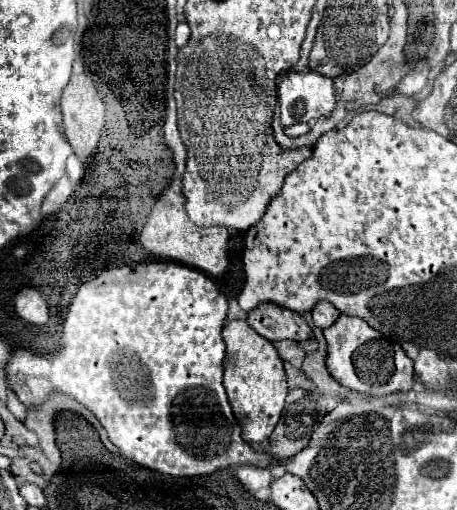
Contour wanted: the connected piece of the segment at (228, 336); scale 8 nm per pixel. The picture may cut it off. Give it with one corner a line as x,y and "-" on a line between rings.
231,320
223,328
223,340
227,344
225,354
225,378
223,386
229,396
233,414
243,430
245,442
263,442
279,422
283,402
287,396
287,380
283,370
283,360
279,358
275,346
261,338
245,320

